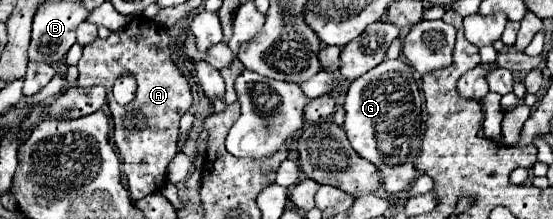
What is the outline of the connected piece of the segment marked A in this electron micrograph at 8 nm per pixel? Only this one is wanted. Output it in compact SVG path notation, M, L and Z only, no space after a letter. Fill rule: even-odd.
M144 16L136 18L126 26L124 32L114 32L106 40L96 38L84 46L77 68L78 86L106 86L108 106L114 122L112 138L122 156L130 198L138 202L140 198L162 190L166 184L166 166L176 156L180 116L192 106L190 84L170 60L170 36L166 30ZM122 72L132 72L138 82L136 98L126 106L120 106L112 96L112 84Z

